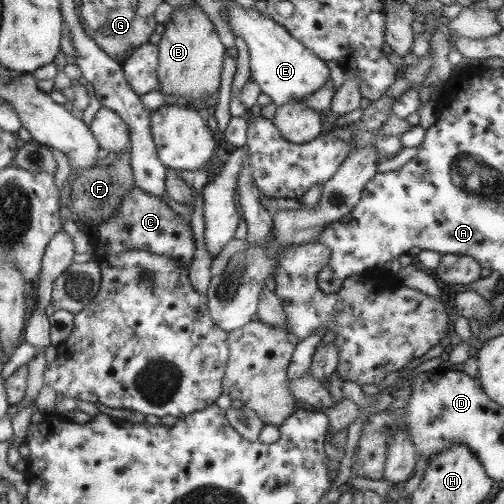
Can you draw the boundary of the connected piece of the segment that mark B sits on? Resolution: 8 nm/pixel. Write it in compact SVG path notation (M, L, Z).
M196 3L188 7L172 7L170 16L169 22L163 24L158 30L161 38L159 38L156 46L158 49L157 71L155 71L157 91L168 97L161 108L166 106L193 108L194 101L205 99L219 90L221 64L226 49L221 45L213 24Z

